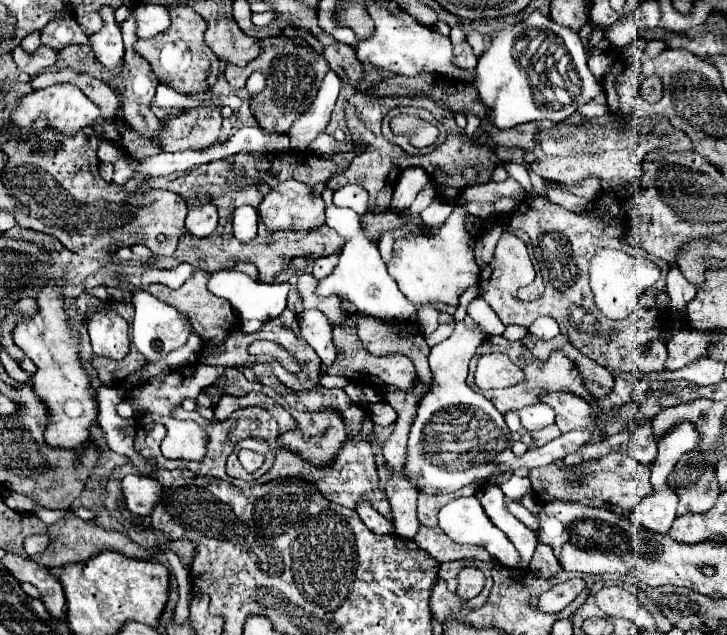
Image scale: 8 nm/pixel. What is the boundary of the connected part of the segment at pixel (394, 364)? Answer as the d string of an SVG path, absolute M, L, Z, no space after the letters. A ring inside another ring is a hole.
M353 317L345 319L341 325L337 325L333 329L333 339L335 339L335 347L337 347L337 359L333 363L333 367L325 369L325 373L329 375L343 375L351 381L355 381L357 385L393 385L393 387L399 387L401 391L409 391L415 381L417 381L417 373L415 373L415 367L413 363L402 354L389 354L385 357L377 357L377 355L371 355L361 339L357 337L357 329L355 329L357 323L353 323Z

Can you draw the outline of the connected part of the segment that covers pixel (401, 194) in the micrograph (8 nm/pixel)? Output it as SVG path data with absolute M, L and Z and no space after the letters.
M405 169L395 185L395 193L393 193L393 201L391 201L391 211L403 211L407 209L413 199L417 197L417 193L429 183L429 175L425 175L425 171L421 169Z

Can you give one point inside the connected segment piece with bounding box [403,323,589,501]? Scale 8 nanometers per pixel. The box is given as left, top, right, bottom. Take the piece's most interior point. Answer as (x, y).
(457, 437)

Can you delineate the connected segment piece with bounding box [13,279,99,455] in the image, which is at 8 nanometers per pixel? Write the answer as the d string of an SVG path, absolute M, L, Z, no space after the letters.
M51 279L47 285L41 287L41 291L35 295L35 301L37 301L37 313L33 317L19 317L17 319L17 323L13 327L13 341L37 365L37 371L31 375L31 387L33 387L37 399L43 401L45 407L49 409L47 427L45 427L45 443L49 447L73 449L79 455L83 451L83 447L87 447L91 441L89 431L91 431L91 425L95 423L97 411L99 411L97 399L93 393L93 385L91 385L91 377L85 373L83 363L81 363L79 333L69 325L71 321L69 321L69 315L65 311L65 295L55 279Z

